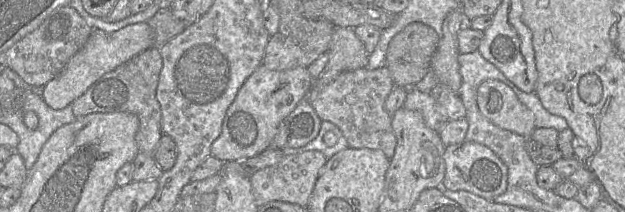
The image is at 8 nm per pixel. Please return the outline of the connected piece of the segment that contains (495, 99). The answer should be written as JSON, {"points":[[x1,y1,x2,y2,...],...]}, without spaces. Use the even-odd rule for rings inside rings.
{"points":[[488,79,477,89,480,112,496,126,530,138,535,126,535,116,514,91,505,83]]}

